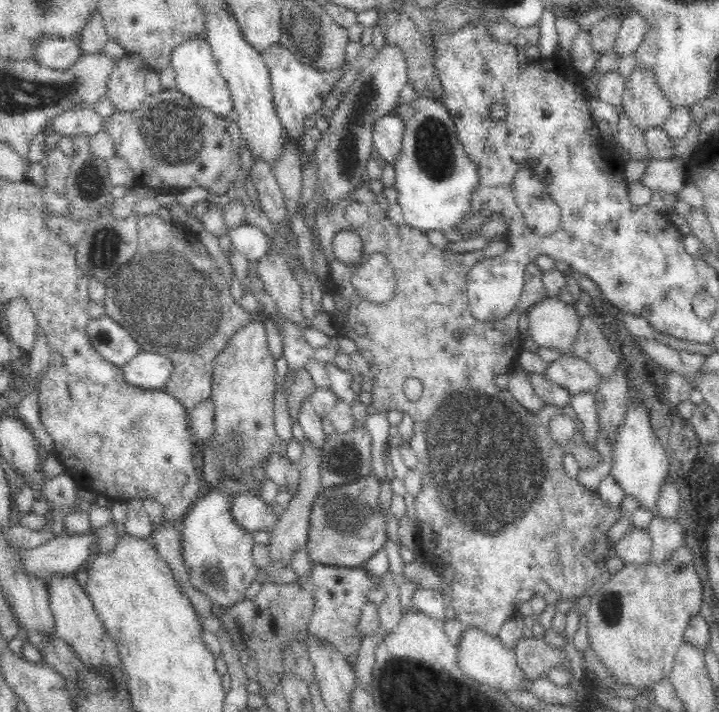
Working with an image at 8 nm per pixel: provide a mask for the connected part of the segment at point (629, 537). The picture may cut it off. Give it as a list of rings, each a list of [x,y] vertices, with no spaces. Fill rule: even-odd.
[[[633,527],[626,532],[615,546],[617,558],[622,564],[643,563],[650,559],[653,548],[652,538],[648,529]]]

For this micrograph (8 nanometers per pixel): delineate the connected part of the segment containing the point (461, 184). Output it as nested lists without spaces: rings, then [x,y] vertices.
[[[426,97],[415,98],[411,103],[412,118],[404,120],[404,136],[400,152],[395,160],[395,181],[393,188],[397,189],[398,206],[402,209],[405,224],[426,233],[430,230],[445,230],[455,228],[466,220],[470,211],[470,198],[478,182],[478,171],[473,160],[466,154],[459,141],[454,121],[449,115],[446,105],[441,99]]]

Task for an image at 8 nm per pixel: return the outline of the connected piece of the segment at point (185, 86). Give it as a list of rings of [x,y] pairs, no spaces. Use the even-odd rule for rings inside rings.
[[[196,35],[184,40],[174,48],[170,56],[170,66],[175,75],[175,88],[187,96],[194,104],[207,108],[216,116],[226,117],[232,115],[233,102],[227,82],[220,75],[218,66],[214,61],[212,51],[206,39]]]

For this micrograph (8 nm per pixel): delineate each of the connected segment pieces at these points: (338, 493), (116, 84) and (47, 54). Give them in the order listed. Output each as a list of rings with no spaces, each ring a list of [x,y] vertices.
[[[371,476],[353,484],[322,489],[313,502],[309,516],[310,528],[305,545],[313,564],[333,567],[362,568],[387,542],[386,524],[378,495],[380,483]]]
[[[128,54],[116,62],[105,86],[105,97],[114,104],[115,112],[134,112],[147,97],[145,91],[148,64],[136,54]]]
[[[42,35],[34,48],[37,64],[56,71],[66,71],[80,58],[80,40],[73,37]]]

